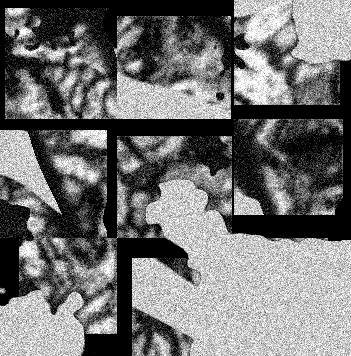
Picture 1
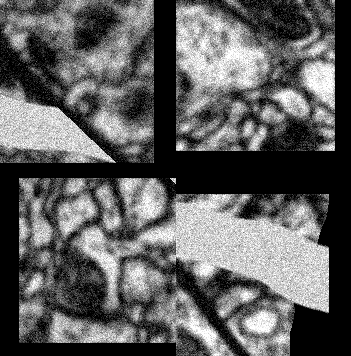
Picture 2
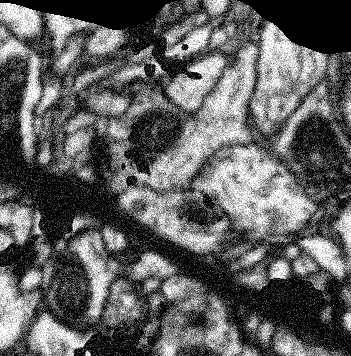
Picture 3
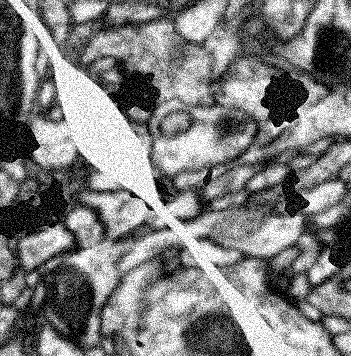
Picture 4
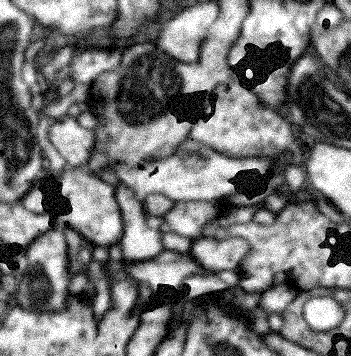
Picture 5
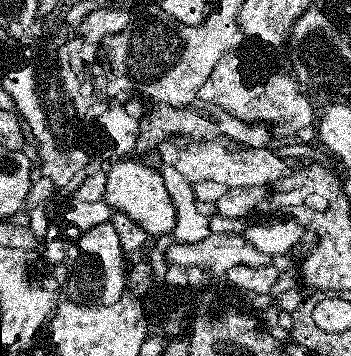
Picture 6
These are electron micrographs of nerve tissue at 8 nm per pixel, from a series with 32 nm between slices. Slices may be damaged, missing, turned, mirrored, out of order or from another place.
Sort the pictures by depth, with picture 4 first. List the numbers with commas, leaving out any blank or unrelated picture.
4, 2, 3, 1, 6, 5

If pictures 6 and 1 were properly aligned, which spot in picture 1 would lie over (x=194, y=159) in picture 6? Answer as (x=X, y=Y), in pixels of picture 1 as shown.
(x=268, y=18)

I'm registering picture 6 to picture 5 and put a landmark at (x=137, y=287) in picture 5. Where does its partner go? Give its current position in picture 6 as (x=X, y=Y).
(x=187, y=274)

